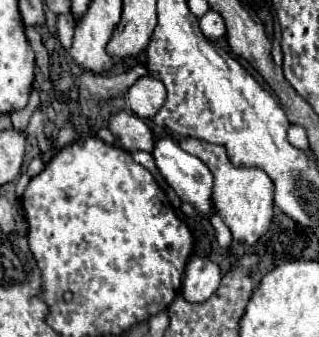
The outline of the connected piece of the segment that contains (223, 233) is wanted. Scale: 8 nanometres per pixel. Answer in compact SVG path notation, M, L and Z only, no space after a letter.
M214 213L214 215L210 218L210 222L215 229L219 245L225 250L229 249L232 242L232 235L229 228L222 221L220 215L218 215L218 213Z

